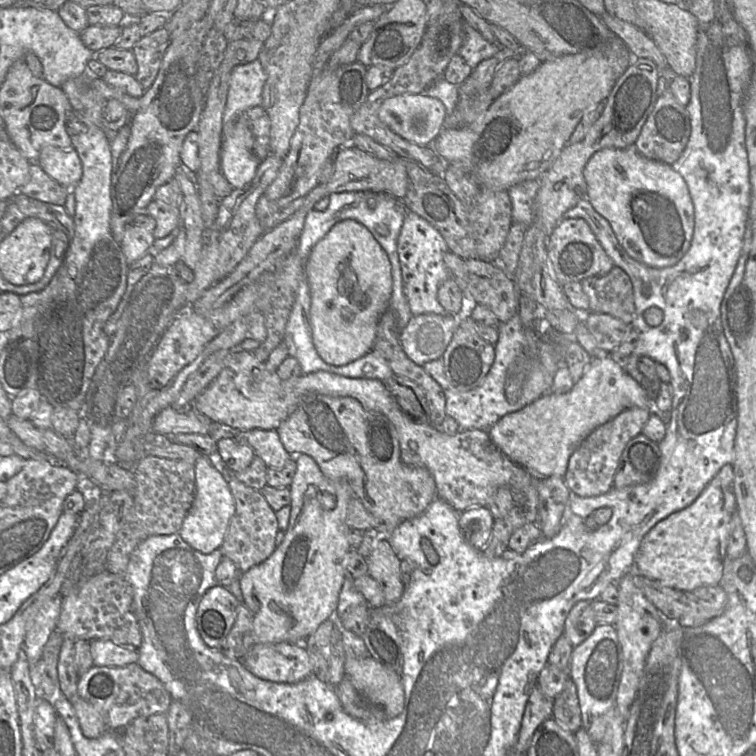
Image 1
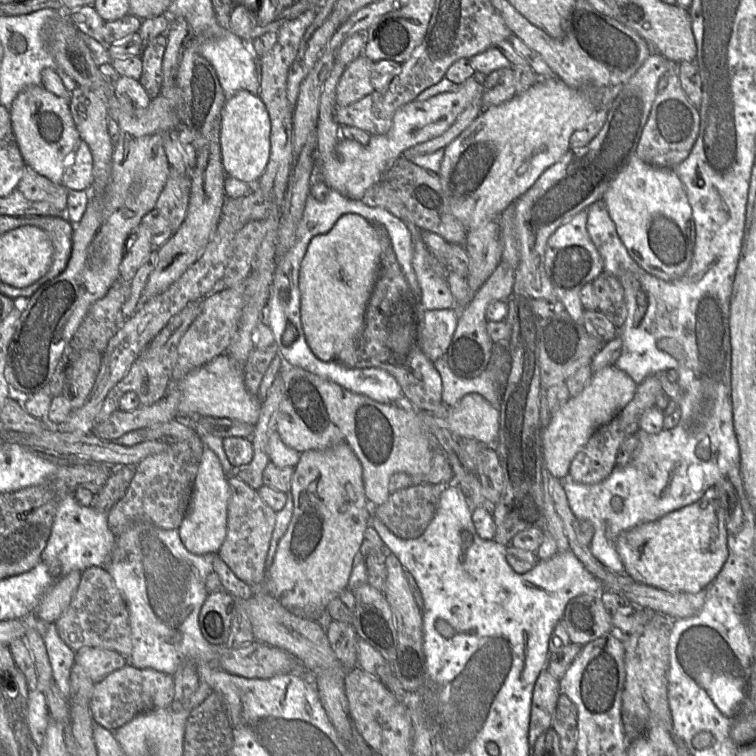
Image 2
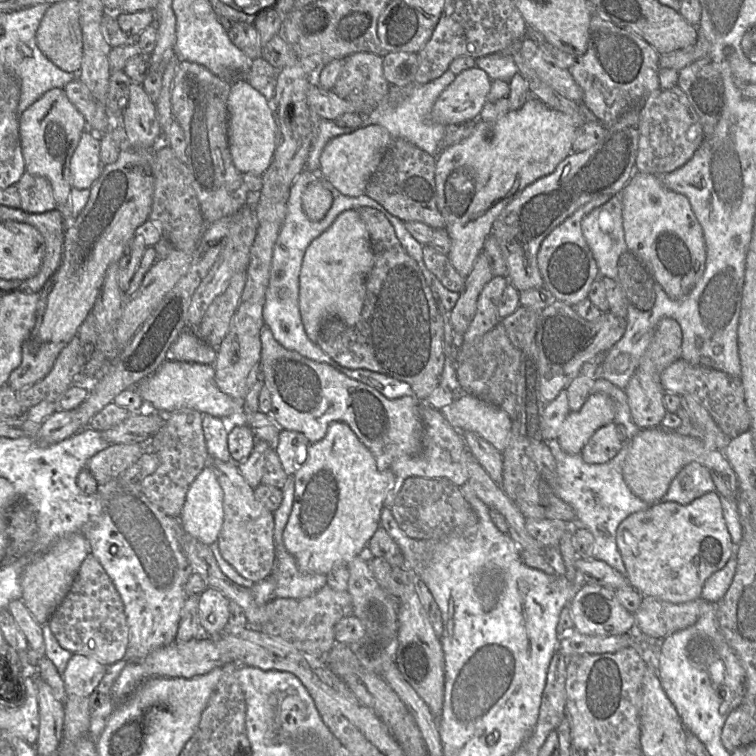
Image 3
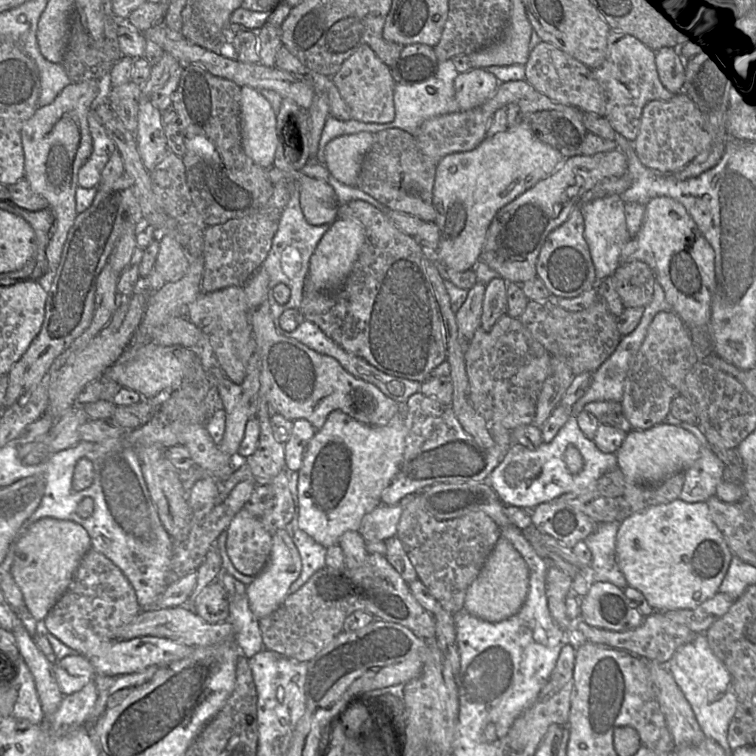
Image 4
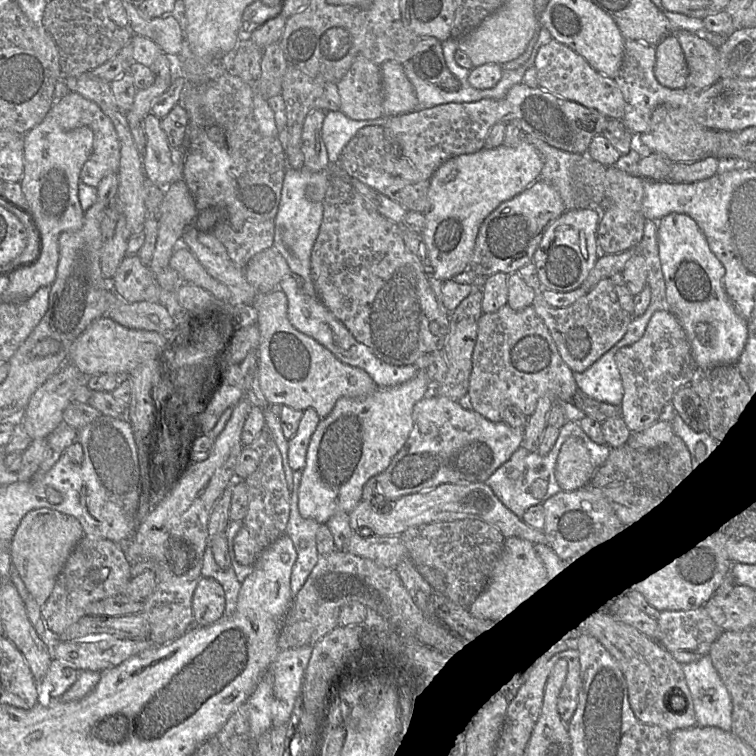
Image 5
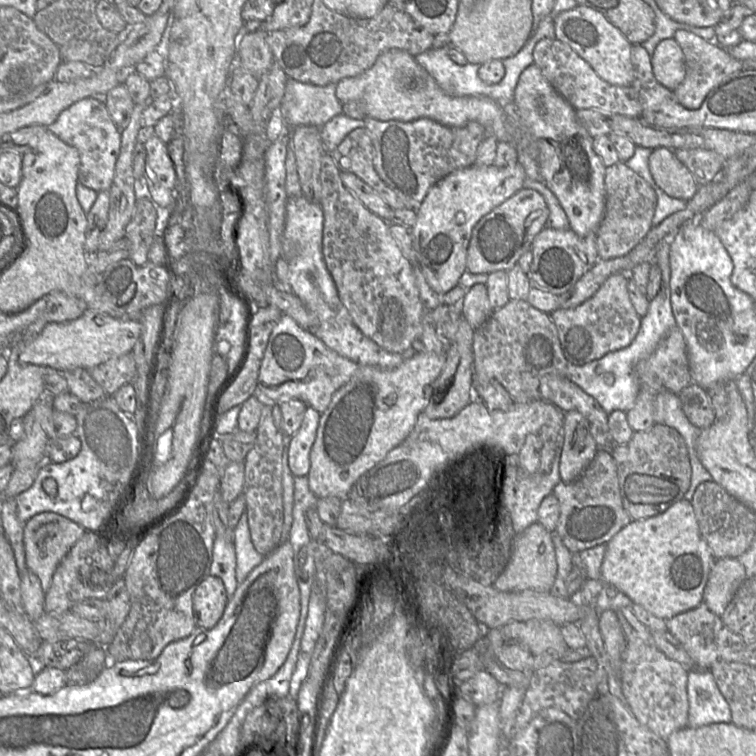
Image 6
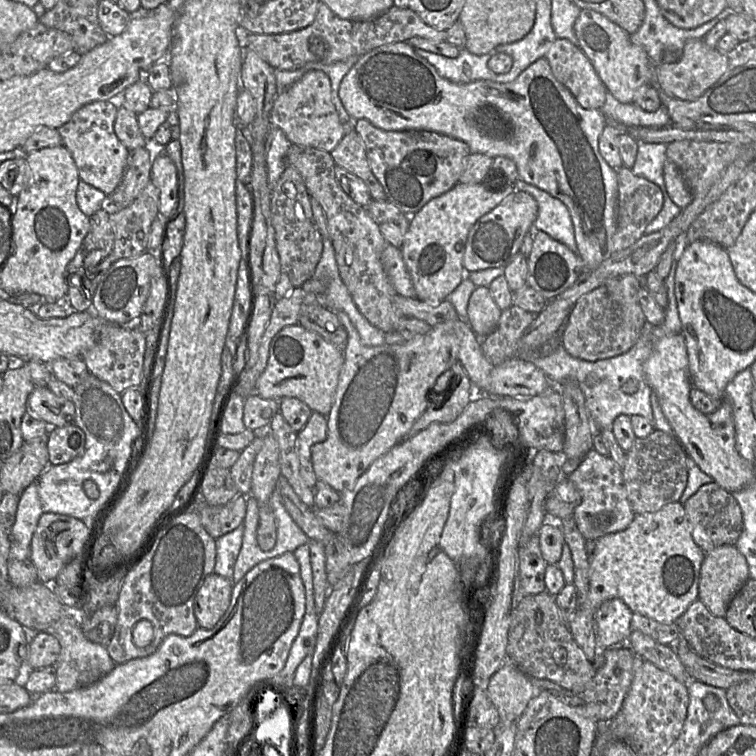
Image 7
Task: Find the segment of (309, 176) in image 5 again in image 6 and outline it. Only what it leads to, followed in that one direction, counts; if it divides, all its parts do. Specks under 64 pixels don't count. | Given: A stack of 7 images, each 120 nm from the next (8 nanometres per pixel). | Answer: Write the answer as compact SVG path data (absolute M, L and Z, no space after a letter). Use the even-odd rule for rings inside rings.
M303 195L288 198L283 238L298 246L298 255L288 261L287 283L274 279L273 285L279 290L290 291L301 299L318 319L318 325L308 331L340 356L359 365L376 366L386 370L399 367L405 360L401 354L388 352L365 336L354 324L349 312L341 302L322 252L323 225L324 215L321 204L312 203Z

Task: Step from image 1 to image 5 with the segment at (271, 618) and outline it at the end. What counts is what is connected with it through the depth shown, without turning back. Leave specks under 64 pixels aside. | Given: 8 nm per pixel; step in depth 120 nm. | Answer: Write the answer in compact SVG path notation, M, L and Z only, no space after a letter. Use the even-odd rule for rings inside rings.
M419 370L411 380L390 388L378 388L367 397L339 398L331 413L320 420L308 446L306 465L302 470L303 475L298 490L298 506L302 517L326 524L339 512L352 512L362 500L365 484L372 477L385 471L393 457L406 443L413 428L413 408L431 392L432 382L426 370Z

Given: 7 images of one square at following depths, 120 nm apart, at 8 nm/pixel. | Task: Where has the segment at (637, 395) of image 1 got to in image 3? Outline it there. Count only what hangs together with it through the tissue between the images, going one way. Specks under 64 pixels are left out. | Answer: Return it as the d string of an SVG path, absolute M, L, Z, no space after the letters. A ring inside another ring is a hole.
M605 393L590 394L583 407L579 411L571 411L564 420L556 438L561 448L569 454L580 453L591 436L599 428L615 420L616 411L616 403L609 395Z

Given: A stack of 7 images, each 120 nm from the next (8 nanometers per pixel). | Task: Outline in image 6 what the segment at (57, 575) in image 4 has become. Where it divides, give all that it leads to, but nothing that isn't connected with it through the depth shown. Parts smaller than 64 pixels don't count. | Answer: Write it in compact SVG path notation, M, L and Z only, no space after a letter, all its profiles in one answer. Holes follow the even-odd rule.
M54 512L38 513L25 523L23 541L26 566L39 578L44 593L51 585L57 566L85 532L85 529L78 523Z

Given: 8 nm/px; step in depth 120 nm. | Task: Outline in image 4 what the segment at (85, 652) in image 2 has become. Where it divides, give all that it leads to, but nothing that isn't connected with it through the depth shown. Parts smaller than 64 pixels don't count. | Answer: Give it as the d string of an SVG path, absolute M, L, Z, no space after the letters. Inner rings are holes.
M72 653L57 660L53 668L63 696L81 690L85 685L93 681L96 676L96 671L89 659L78 653Z

